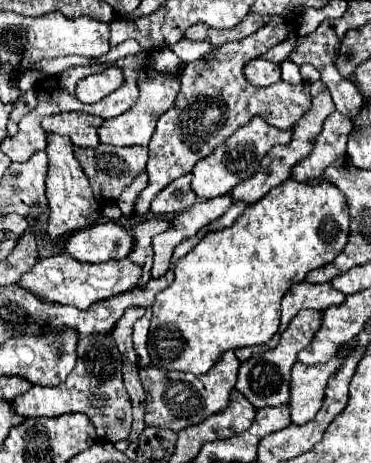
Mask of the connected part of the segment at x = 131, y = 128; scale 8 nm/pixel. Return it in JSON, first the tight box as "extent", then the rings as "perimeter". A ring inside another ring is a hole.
{"extent":[98,66,180,146],"perimeter":[[[146,66],[138,72],[138,88],[140,88],[138,102],[126,114],[122,114],[118,118],[110,118],[98,128],[98,136],[100,136],[102,144],[148,146],[148,142],[150,142],[150,138],[156,130],[158,118],[172,108],[172,104],[176,100],[176,94],[178,94],[178,88],[180,88],[180,82],[170,72],[158,72],[152,66]]]}

